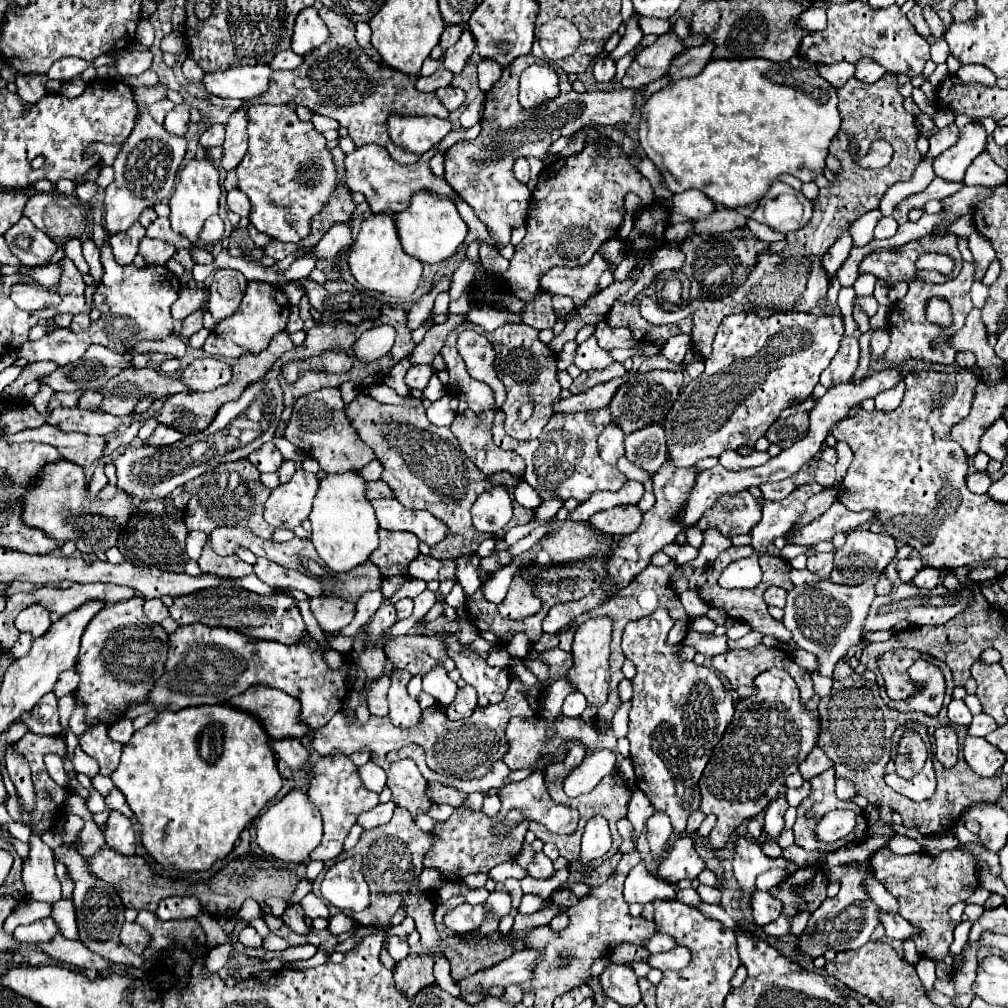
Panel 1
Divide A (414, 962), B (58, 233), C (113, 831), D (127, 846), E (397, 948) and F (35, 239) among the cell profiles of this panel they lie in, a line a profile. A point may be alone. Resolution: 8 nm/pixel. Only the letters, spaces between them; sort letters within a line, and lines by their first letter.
A
B
C D
E
F

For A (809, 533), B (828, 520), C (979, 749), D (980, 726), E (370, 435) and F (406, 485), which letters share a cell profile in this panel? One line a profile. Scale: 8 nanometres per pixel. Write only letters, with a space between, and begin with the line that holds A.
A B
C
D
E F

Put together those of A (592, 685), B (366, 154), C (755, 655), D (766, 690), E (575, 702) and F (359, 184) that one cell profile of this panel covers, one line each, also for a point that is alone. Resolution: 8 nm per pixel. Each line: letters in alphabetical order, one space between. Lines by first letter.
A
B F
C
D
E

